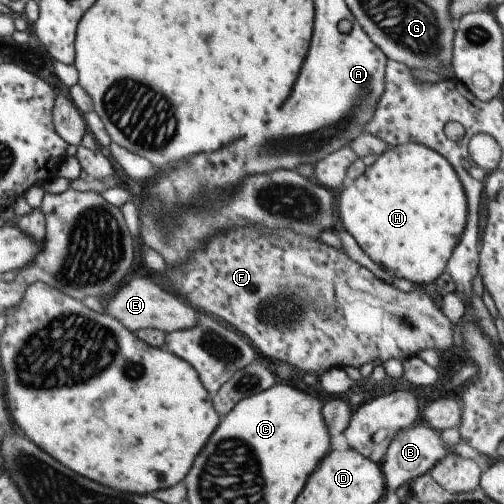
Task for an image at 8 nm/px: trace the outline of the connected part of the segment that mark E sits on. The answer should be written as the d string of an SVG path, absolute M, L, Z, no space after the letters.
M135 276L119 285L105 304L105 312L119 320L131 332L139 329L157 329L168 333L171 331L191 328L196 321L197 310L177 296L165 292L163 288L154 284L149 278Z

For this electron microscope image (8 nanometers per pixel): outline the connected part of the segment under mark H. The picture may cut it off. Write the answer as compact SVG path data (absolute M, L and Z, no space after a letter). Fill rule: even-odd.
M405 143L395 145L394 147L387 147L385 152L382 152L379 157L369 167L365 167L363 174L356 178L350 185L342 186L342 188L335 193L336 196L336 215L338 216L339 227L345 232L349 232L353 236L353 240L357 242L357 246L377 264L381 266L387 274L395 276L395 278L405 278L411 280L417 287L423 284L431 284L443 274L446 268L447 261L452 253L452 248L459 242L460 236L463 234L466 218L468 215L468 202L465 196L464 188L457 173L453 167L441 156L438 152L427 148L426 146L417 143Z

